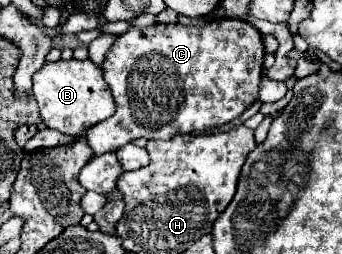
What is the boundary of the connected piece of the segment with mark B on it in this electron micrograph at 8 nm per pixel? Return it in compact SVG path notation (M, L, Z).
M57 60L47 62L33 74L33 94L39 104L43 124L69 136L79 136L87 128L115 114L115 102L101 66L91 60Z

